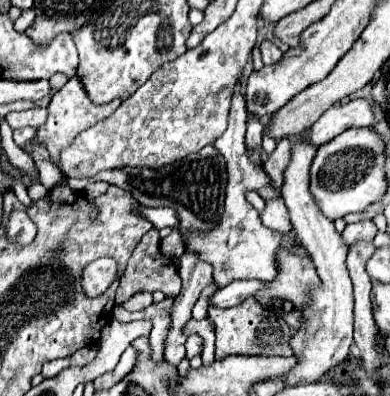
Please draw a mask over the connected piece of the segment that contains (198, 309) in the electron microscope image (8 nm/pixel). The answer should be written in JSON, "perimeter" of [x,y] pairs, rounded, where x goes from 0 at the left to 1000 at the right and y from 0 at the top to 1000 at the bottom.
{"perimeter":[[[538,715],[533,725],[523,725],[523,735],[515,737],[508,760],[495,775],[492,803],[513,808],[531,798],[533,750],[538,750],[554,730],[559,730],[554,715]]]}

